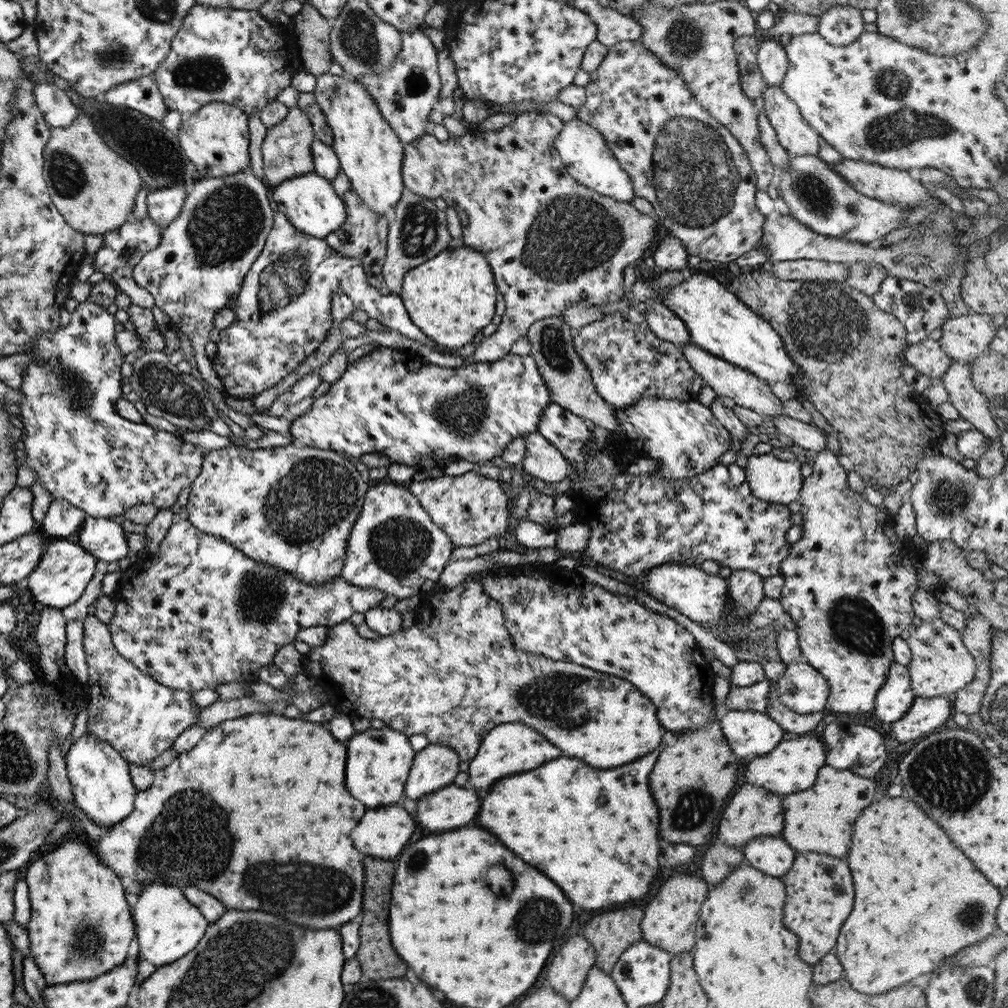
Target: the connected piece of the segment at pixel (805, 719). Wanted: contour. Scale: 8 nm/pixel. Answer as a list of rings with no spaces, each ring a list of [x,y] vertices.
[[[776,680],[768,681],[768,685],[770,689],[767,695],[766,715],[770,716],[771,720],[774,720],[785,733],[798,736],[803,735],[805,732],[813,730],[819,724],[824,715],[823,711],[813,714],[797,714],[792,712],[792,710],[789,710],[778,701]]]

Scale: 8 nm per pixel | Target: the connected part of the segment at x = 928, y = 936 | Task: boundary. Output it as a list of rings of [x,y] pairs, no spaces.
[[[883,798],[873,804],[869,804],[855,820],[853,830],[851,830],[851,846],[847,852],[847,866],[851,870],[853,878],[853,888],[855,888],[855,900],[853,900],[853,910],[845,918],[837,942],[835,942],[835,954],[839,958],[839,964],[845,972],[847,982],[863,994],[876,995],[887,992],[895,986],[901,986],[925,972],[931,972],[939,960],[945,956],[954,955],[958,950],[980,941],[996,930],[995,911],[1000,901],[1000,891],[995,886],[991,886],[977,870],[973,870],[971,862],[951,844],[951,840],[945,836],[945,832],[931,820],[927,818],[913,802],[903,800],[903,798]]]

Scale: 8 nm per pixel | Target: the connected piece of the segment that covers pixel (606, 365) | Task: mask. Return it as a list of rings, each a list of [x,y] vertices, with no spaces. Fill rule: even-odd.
[[[635,308],[604,315],[601,320],[581,327],[573,333],[572,344],[589,371],[595,392],[605,403],[619,410],[635,406],[635,402],[639,402],[643,397],[665,398],[679,402],[696,401],[697,392],[704,385],[698,374],[693,372],[689,363],[682,357],[682,352],[672,343],[657,339],[649,330],[644,315]]]

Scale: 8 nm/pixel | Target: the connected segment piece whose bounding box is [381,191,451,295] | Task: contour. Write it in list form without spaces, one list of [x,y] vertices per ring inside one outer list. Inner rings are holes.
[[[404,191],[394,204],[393,222],[386,227],[386,253],[381,266],[383,291],[389,295],[400,295],[404,275],[412,270],[413,266],[419,266],[447,249],[449,240],[451,237],[447,231],[444,211],[437,209],[432,199]]]

